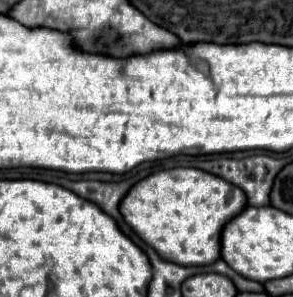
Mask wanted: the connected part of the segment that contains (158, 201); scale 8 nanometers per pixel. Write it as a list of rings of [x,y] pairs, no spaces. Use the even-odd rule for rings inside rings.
[[[175,167],[137,181],[119,203],[125,223],[161,257],[177,265],[209,265],[221,257],[221,229],[245,209],[239,187],[201,169]]]

